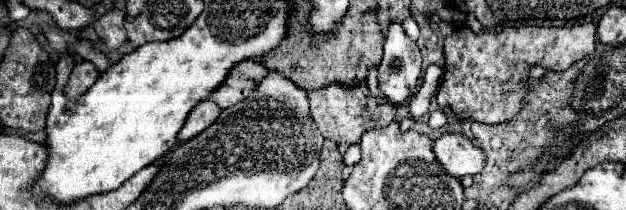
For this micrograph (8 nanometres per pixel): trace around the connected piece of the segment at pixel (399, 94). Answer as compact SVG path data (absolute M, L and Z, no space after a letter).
M390 23L384 41L384 57L378 65L382 93L394 105L404 103L412 93L416 93L420 67L422 57L418 45L406 35L400 23Z

